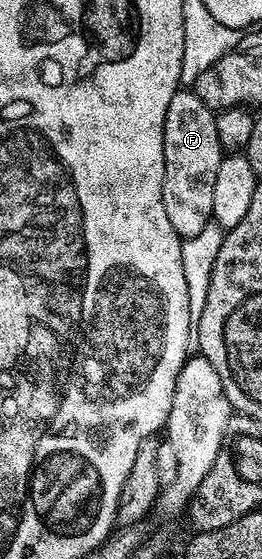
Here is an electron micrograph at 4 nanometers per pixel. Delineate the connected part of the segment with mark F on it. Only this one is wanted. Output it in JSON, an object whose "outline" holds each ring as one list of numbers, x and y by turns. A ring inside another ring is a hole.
{"outline":[[180,89,175,92,173,101,169,101,169,109,165,109,165,129,163,130,163,148,165,149,165,177,161,185,161,201,165,205,165,214,169,217,169,225,173,225,173,229,179,234,180,239,185,240,189,237,197,237,197,233,201,233,201,229,205,229,205,225,212,222,213,213,213,185,216,184,217,169,220,168,224,159,225,152,221,141,217,141,217,125,215,124,216,112,205,105,205,101,201,101,201,97,197,97,194,90]]}

